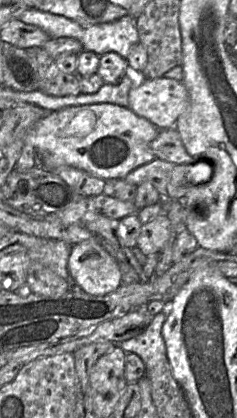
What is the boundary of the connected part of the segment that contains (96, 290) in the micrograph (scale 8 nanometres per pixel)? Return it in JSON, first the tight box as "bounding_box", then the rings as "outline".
{"bounding_box":[68,236,122,295],"outline":[[[97,236],[71,247],[68,271],[69,280],[91,295],[108,295],[122,286],[119,265]]]}

